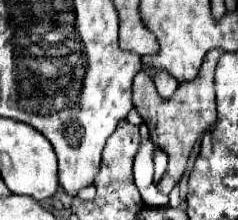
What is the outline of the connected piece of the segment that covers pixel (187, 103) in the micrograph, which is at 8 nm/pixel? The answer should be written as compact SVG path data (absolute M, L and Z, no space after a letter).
M210 50L202 62L202 68L198 72L198 76L190 82L178 84L174 96L170 100L160 98L160 94L156 92L156 86L152 82L152 78L140 70L134 78L134 108L138 110L138 114L144 118L148 130L150 130L150 138L152 142L162 148L170 162L168 162L168 170L162 176L162 180L158 182L158 190L162 194L170 194L170 190L174 188L174 184L182 178L184 170L186 170L186 162L190 156L190 150L194 148L196 140L204 136L204 132L214 124L216 120L216 106L214 106L214 68L216 62L220 58L220 50Z

